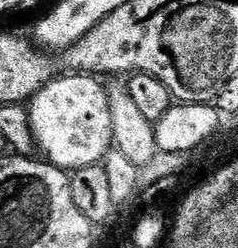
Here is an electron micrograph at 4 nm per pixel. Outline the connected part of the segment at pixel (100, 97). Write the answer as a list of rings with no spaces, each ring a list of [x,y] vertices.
[[[58,75],[28,102],[35,146],[40,150],[41,156],[58,169],[73,171],[99,164],[112,148],[112,111],[108,107],[108,92],[104,85],[102,89],[98,81],[101,80],[94,75]]]

